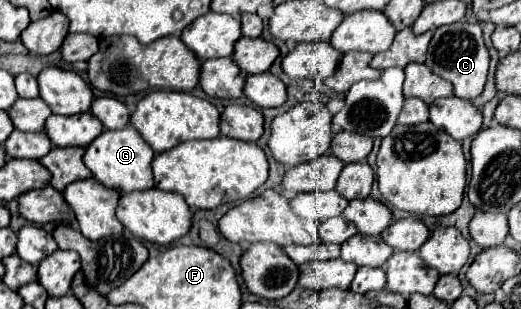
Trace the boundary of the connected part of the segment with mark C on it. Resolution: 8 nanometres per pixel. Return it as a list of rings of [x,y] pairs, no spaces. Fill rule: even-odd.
[[[456,22],[450,26],[436,28],[426,56],[426,66],[432,68],[434,74],[450,80],[454,84],[454,96],[466,100],[474,100],[476,96],[482,94],[488,76],[488,62],[490,54],[488,48],[484,46],[482,30],[478,24],[468,22]]]

